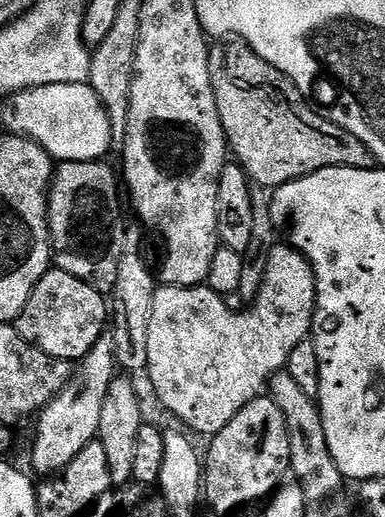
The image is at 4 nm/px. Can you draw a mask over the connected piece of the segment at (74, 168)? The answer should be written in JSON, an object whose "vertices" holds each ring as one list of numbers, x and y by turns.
{"vertices":[[107,162,60,163,55,168,48,196,48,230,54,252,54,263,59,270,70,273,89,283,96,291,108,293,113,290,118,277,118,244,121,232,117,226,118,211,112,208,116,203,118,175,107,167]]}

